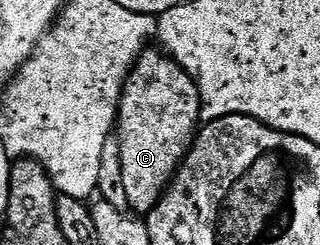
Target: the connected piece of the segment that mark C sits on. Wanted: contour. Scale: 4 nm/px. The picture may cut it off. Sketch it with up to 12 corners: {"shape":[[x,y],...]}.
{"shape":[[151,46],[120,94],[125,198],[146,214],[195,143],[198,83]]}

